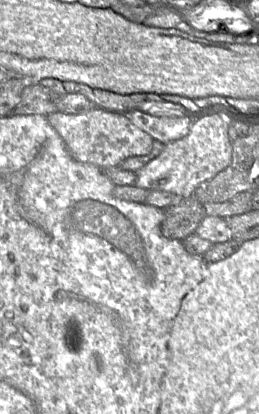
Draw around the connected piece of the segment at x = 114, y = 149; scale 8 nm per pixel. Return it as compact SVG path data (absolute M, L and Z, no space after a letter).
M96 108L81 114L58 111L47 117L75 160L93 164L103 170L118 167L129 157L147 155L153 147L154 139L135 126L124 113Z

